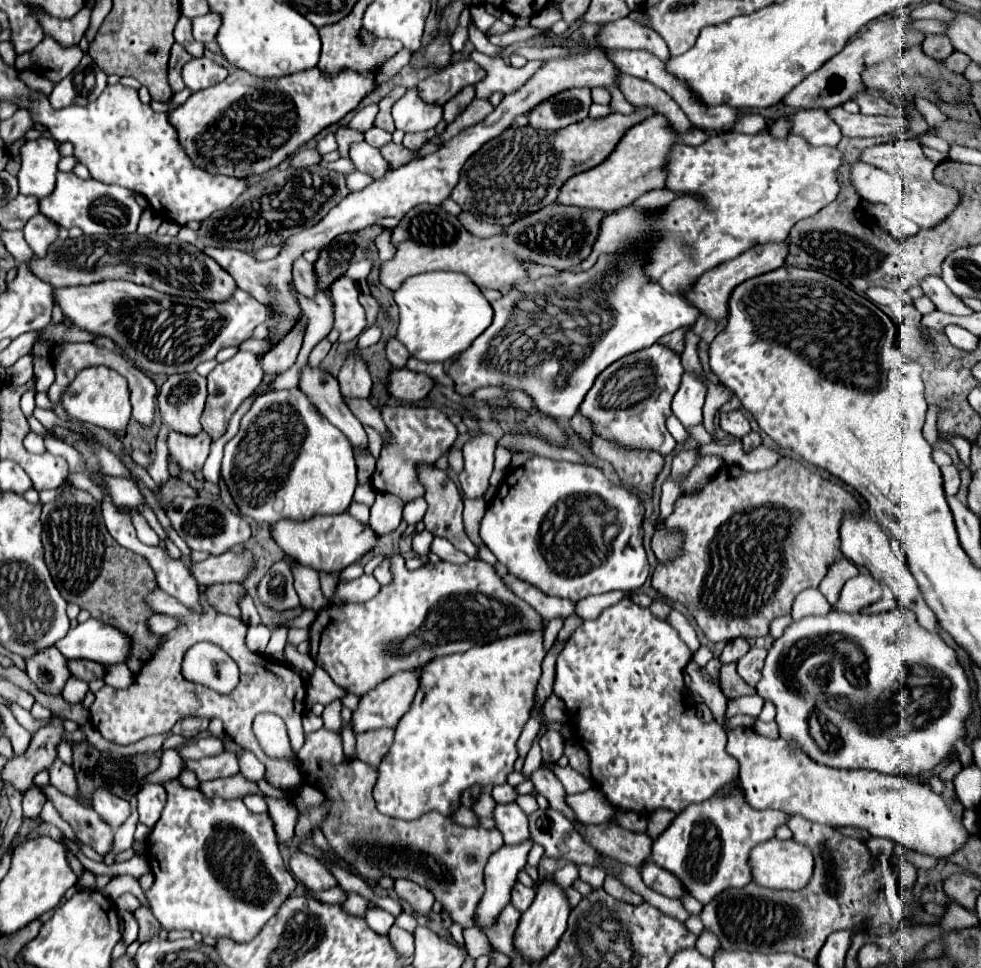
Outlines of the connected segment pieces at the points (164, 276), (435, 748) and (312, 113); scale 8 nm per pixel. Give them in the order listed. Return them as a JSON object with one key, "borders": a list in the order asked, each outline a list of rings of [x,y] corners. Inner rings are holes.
{"borders":[[[[134,232],[126,236],[80,236],[76,240],[56,240],[48,248],[44,258],[30,256],[26,264],[36,278],[52,284],[54,288],[94,284],[102,280],[120,278],[150,286],[164,294],[202,298],[214,302],[228,300],[236,288],[232,276],[210,256],[204,256],[200,248],[188,242],[180,242],[178,238],[160,234],[140,236]]],[[[542,628],[540,632],[520,632],[504,640],[494,640],[492,644],[470,648],[464,654],[450,654],[428,662],[422,670],[420,690],[408,714],[396,726],[396,738],[390,752],[380,762],[380,778],[374,788],[378,810],[402,820],[414,820],[432,810],[450,816],[460,806],[462,790],[474,784],[504,784],[518,758],[516,740],[530,718],[528,714],[542,674],[540,664],[544,656]]],[[[316,66],[316,68],[308,68],[308,72],[294,72],[292,76],[282,76],[280,80],[272,80],[272,78],[264,78],[264,80],[262,80],[262,78],[258,78],[258,76],[252,76],[252,74],[244,72],[244,70],[240,70],[240,72],[236,72],[236,74],[230,74],[224,82],[220,82],[220,84],[216,84],[216,86],[210,86],[210,88],[206,88],[206,90],[194,92],[182,106],[170,110],[170,122],[172,122],[174,128],[178,130],[178,138],[180,138],[182,148],[186,150],[186,154],[192,158],[192,162],[194,162],[196,166],[200,166],[200,168],[204,168],[204,170],[208,170],[208,172],[212,172],[212,174],[226,174],[226,176],[236,176],[236,178],[248,178],[248,176],[252,176],[252,174],[264,174],[264,172],[268,172],[270,168],[278,166],[282,160],[286,160],[292,152],[296,152],[296,150],[298,150],[300,146],[304,146],[308,140],[312,140],[320,130],[324,130],[324,128],[330,126],[330,124],[340,122],[350,110],[354,110],[354,108],[376,88],[376,74],[378,74],[378,68],[380,68],[380,66],[376,66],[372,72],[356,72],[356,70],[344,68],[344,70],[340,70],[336,76],[328,78],[328,76]]]]}

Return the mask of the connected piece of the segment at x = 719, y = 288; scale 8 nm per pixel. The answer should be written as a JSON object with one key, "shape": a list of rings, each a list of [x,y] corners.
{"shape":[[[784,240],[782,244],[760,244],[756,248],[750,248],[748,252],[720,264],[720,268],[712,268],[712,272],[704,272],[700,280],[694,284],[694,288],[688,292],[688,300],[706,316],[710,318],[726,318],[728,312],[728,298],[732,290],[742,284],[748,278],[754,278],[758,274],[766,274],[770,270],[776,270],[784,266],[784,256],[788,256],[788,242]]]}

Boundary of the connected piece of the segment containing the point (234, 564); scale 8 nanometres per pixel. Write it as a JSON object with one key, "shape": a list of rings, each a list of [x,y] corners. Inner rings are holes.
{"shape":[[[228,550],[220,556],[208,556],[204,562],[194,564],[192,574],[198,584],[216,584],[216,582],[244,582],[244,578],[254,570],[254,556],[250,550],[240,554]]]}

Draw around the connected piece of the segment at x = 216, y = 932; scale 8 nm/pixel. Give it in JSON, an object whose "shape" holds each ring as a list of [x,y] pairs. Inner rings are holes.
{"shape":[[[178,778],[166,784],[168,802],[148,838],[148,862],[154,884],[144,890],[144,896],[154,916],[164,930],[196,930],[202,936],[230,938],[240,944],[254,940],[260,928],[296,888],[296,880],[284,866],[270,816],[250,812],[240,798],[208,798],[200,790],[182,786]]]}

